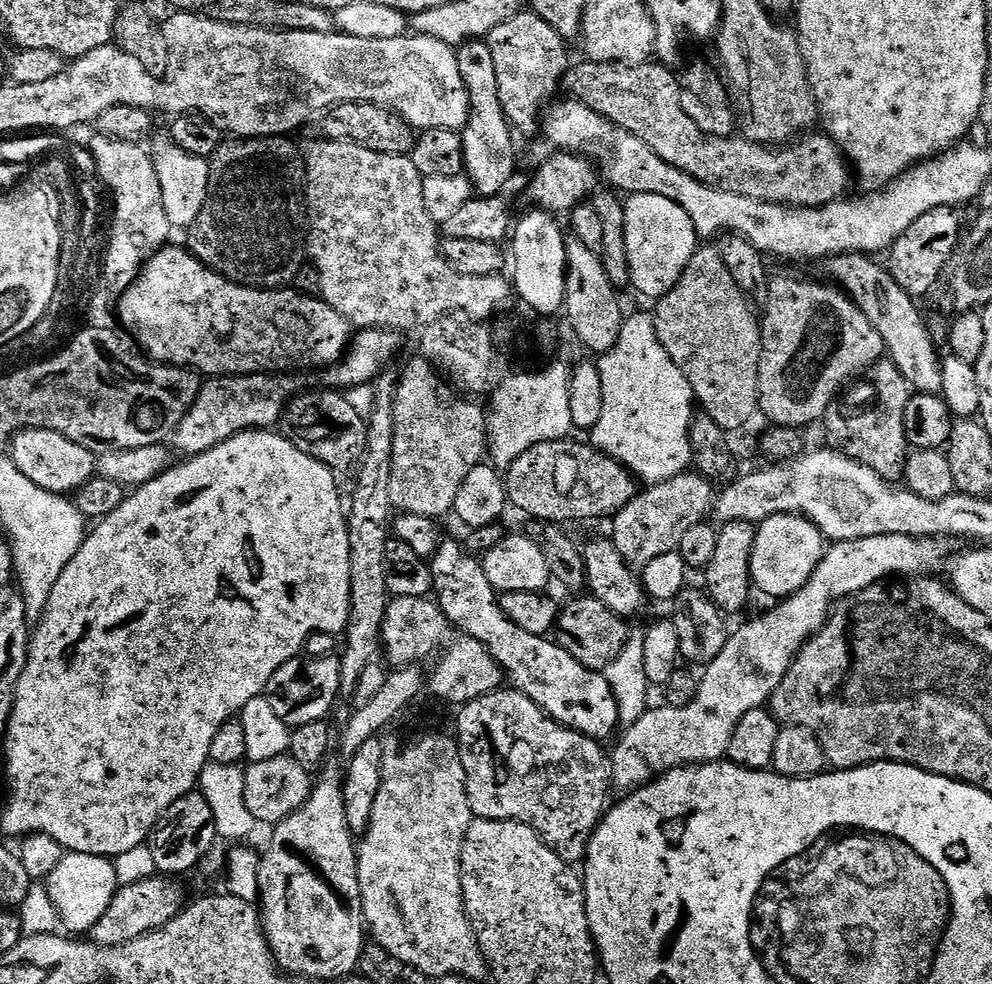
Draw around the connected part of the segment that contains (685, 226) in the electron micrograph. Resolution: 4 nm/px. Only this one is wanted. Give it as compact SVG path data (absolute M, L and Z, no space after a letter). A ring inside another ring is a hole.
M631 193L624 200L626 214L626 254L630 258L631 287L637 288L644 296L659 298L665 296L678 282L686 270L690 258L696 253L698 237L690 214L662 198L662 194Z

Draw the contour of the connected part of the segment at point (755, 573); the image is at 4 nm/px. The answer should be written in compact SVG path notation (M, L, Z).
M782 512L768 520L761 520L756 529L756 541L752 551L752 582L757 589L762 588L766 595L775 598L787 598L812 577L818 562L826 551L826 537L819 525L813 523L807 516Z

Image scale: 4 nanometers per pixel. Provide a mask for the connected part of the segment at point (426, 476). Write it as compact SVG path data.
M416 354L404 369L399 369L390 482L393 509L431 518L447 517L455 509L458 490L462 490L466 474L485 459L489 443L485 409L468 400L471 399L453 390L449 381L423 355Z

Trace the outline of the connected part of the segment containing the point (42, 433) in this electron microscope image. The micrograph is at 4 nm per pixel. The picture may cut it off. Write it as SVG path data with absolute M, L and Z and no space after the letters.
M28 426L11 437L11 444L10 457L20 472L30 478L34 484L52 493L65 496L74 494L97 473L97 455L56 430Z

